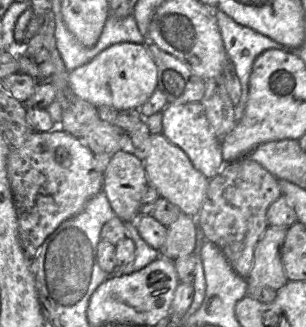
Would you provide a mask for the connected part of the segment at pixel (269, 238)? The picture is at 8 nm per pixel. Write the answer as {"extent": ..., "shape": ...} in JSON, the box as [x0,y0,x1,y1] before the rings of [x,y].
{"extent":[246,226,287,290],"shape":[[[269,226],[254,250],[253,265],[246,279],[249,286],[262,286],[278,290],[287,282],[281,260],[281,249],[287,228]]]}

